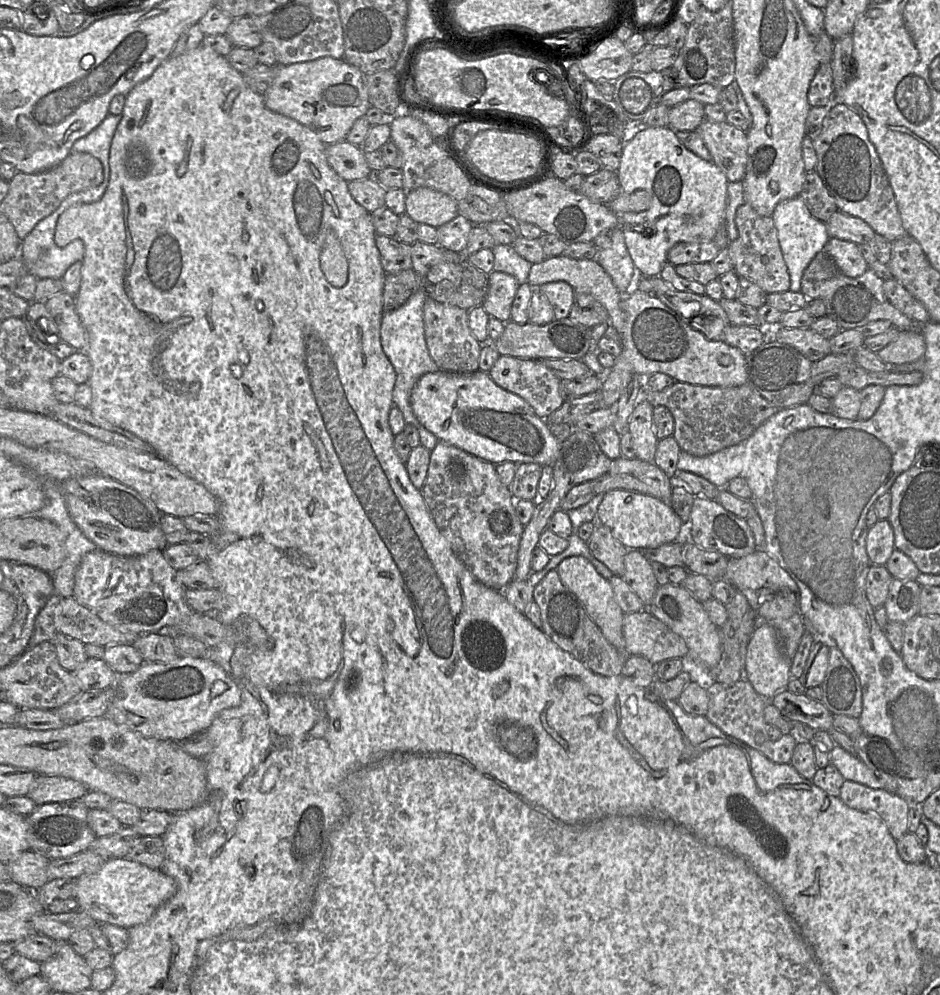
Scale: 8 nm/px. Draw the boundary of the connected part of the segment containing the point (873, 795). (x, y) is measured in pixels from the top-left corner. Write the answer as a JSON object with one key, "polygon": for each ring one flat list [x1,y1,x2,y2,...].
{"polygon":[[845,780,839,798,849,808,870,812,880,817,895,840,908,830,909,801,885,789,874,789,858,782]]}

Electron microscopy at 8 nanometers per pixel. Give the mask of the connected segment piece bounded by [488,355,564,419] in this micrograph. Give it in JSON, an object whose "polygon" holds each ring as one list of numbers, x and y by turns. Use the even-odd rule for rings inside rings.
{"polygon":[[500,355,488,374,498,386,523,398,541,419,546,419,564,403,560,393,561,379,543,360]]}

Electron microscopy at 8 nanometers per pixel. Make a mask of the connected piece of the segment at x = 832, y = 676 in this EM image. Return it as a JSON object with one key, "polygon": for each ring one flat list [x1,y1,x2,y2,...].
{"polygon":[[830,643,829,665,820,685,822,703,833,715,859,718,862,712,862,690,859,677,851,663]]}

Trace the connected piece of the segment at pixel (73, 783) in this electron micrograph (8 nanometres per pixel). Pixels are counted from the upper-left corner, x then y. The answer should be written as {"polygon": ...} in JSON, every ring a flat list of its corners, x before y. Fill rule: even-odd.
{"polygon":[[38,775,26,796,40,806,80,800,87,792,89,789,76,780,62,776]]}

